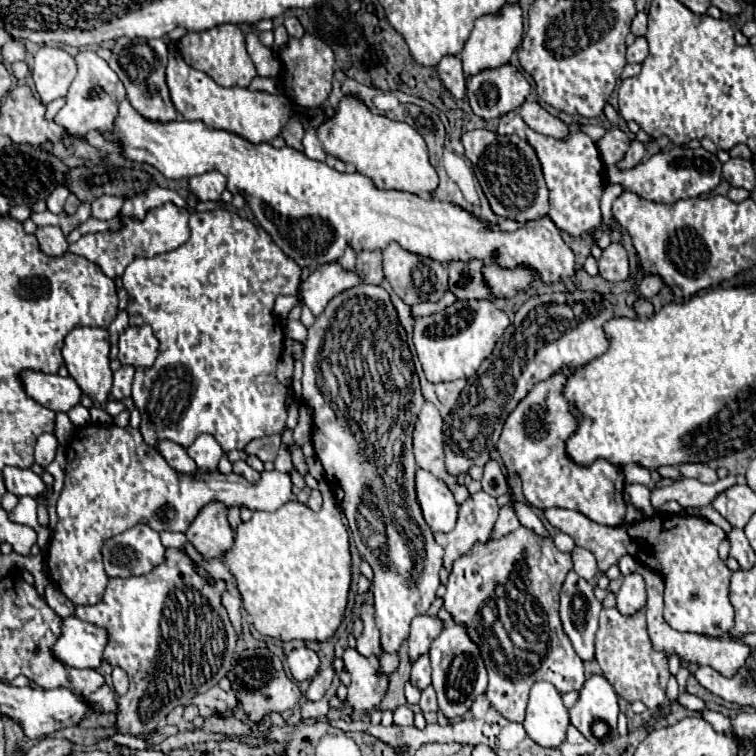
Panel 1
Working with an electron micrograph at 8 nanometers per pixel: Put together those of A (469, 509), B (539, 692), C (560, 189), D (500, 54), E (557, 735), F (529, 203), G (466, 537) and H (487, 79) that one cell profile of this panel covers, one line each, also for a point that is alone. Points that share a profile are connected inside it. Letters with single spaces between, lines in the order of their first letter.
A G
B E
C
D
F
H

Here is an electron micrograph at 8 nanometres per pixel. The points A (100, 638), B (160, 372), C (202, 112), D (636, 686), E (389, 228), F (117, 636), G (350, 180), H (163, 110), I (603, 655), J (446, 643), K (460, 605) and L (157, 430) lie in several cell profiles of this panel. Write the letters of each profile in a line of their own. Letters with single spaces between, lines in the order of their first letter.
A
B L
C
D I
E G
F
H
J
K

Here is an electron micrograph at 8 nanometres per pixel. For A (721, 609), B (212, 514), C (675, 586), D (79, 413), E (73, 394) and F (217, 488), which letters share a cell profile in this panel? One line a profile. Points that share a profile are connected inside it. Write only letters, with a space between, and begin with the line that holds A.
A C
B
D
E
F

